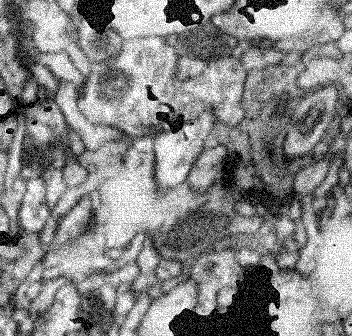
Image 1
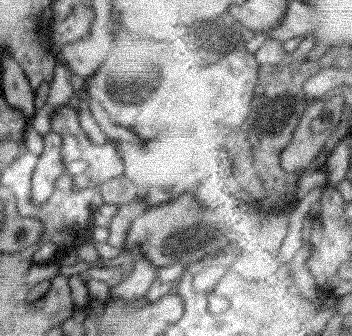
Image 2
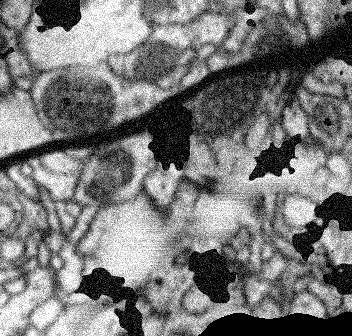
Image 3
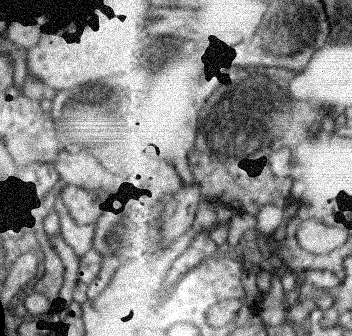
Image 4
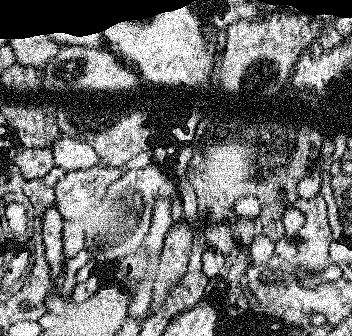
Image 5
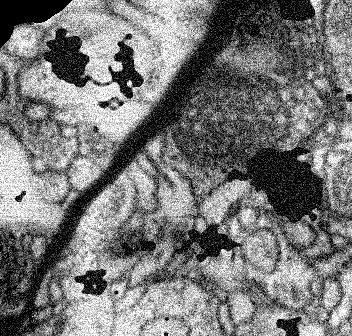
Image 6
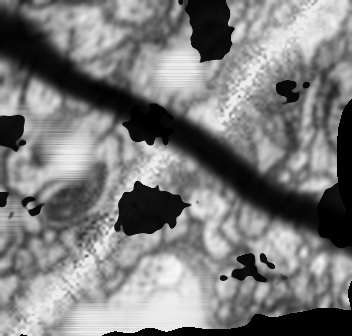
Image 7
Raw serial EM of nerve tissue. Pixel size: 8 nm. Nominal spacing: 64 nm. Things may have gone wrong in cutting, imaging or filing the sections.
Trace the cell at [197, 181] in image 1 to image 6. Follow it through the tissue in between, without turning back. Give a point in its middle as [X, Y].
[153, 266]

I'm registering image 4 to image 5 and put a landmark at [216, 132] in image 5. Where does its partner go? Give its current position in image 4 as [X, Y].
[213, 121]

